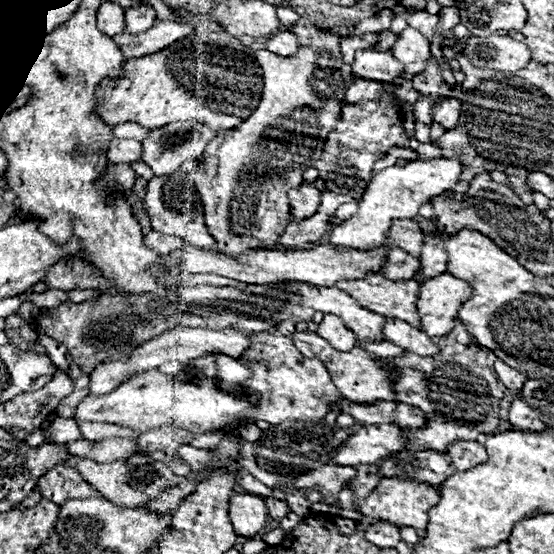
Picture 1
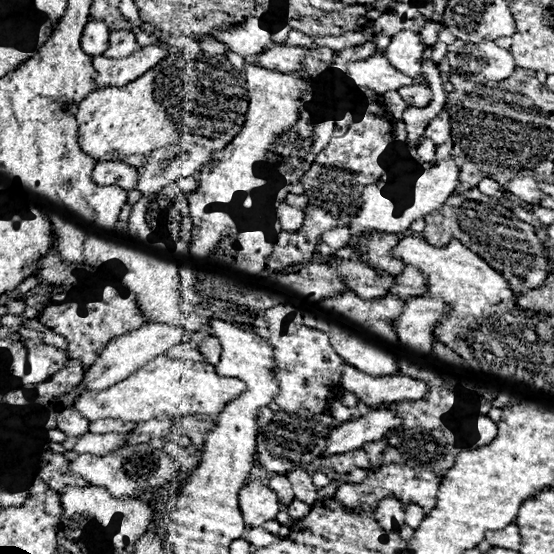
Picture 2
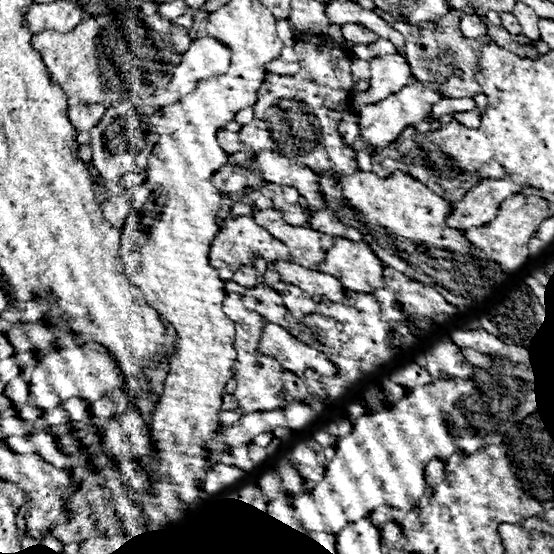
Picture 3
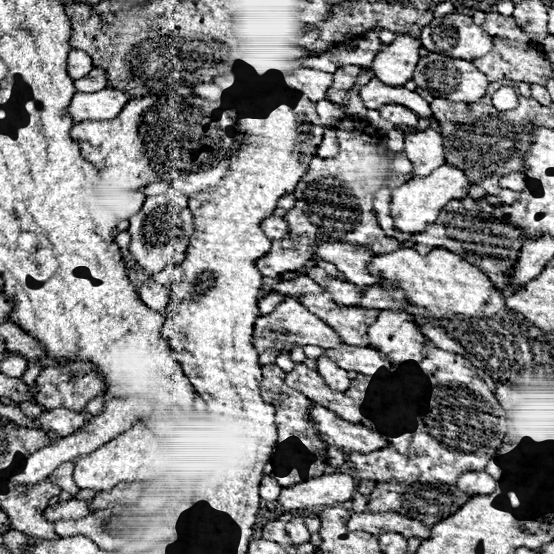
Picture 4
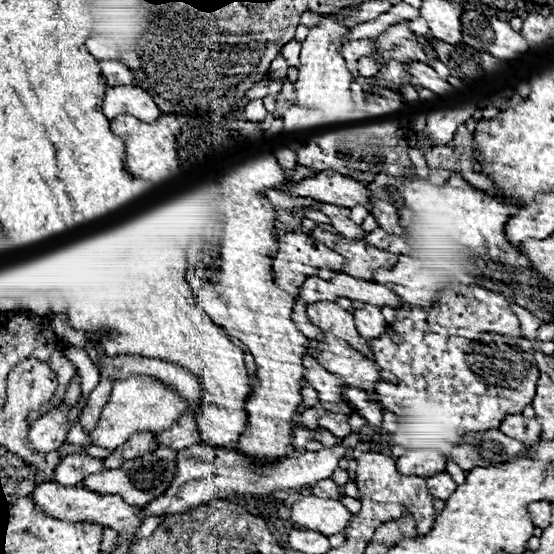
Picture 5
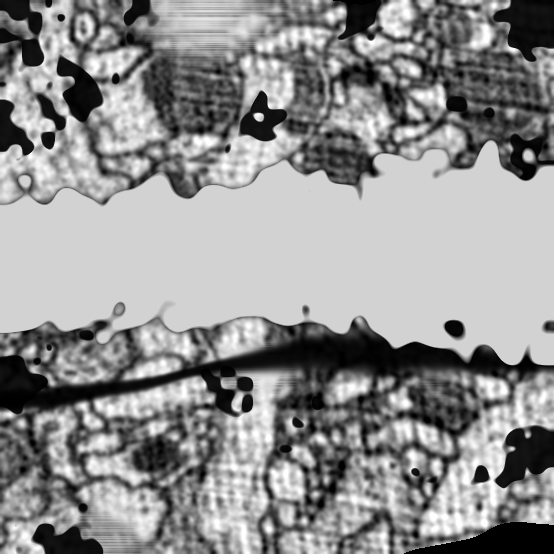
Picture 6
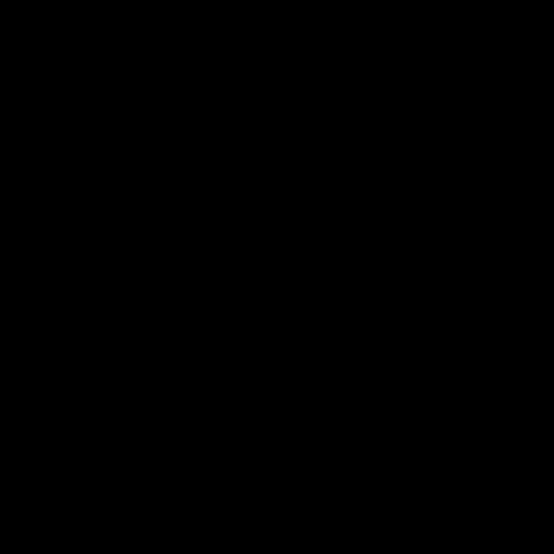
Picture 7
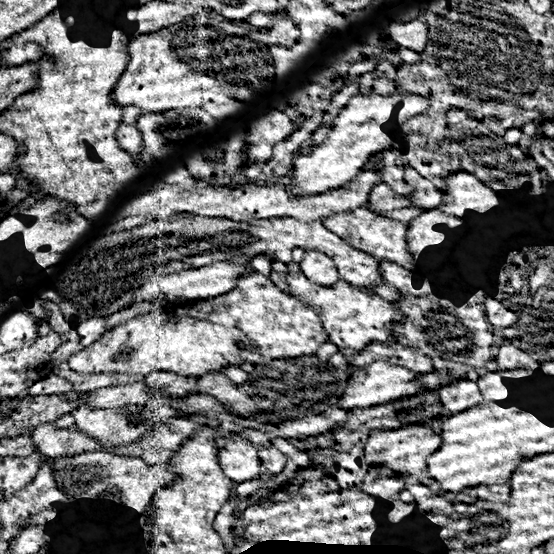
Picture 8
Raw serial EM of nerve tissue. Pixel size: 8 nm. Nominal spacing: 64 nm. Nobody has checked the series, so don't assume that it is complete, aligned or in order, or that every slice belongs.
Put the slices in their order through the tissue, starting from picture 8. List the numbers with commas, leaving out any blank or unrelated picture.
8, 1, 2, 6, 4, 3, 5

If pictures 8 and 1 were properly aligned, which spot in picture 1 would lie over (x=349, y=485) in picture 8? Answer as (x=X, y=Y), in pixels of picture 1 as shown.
(x=349, y=537)

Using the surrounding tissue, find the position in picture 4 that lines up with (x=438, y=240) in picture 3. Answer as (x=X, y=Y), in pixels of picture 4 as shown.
(x=473, y=312)

